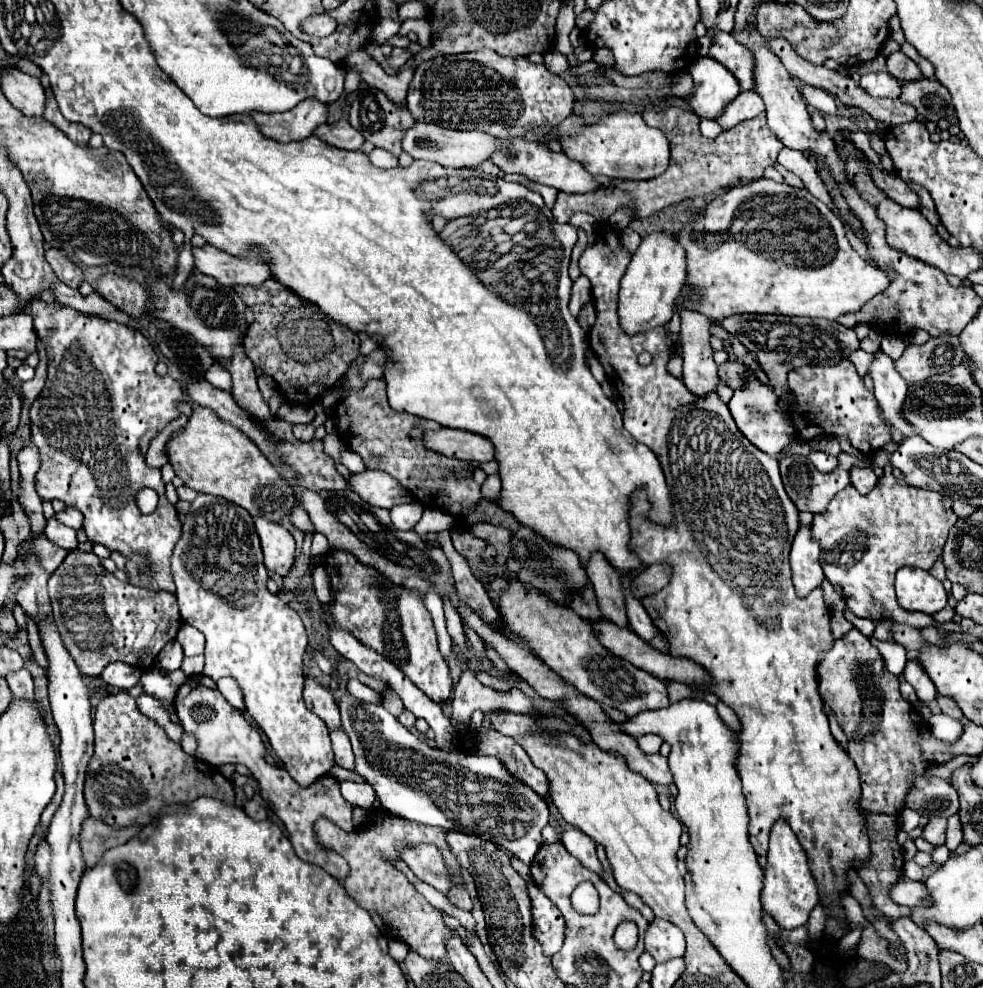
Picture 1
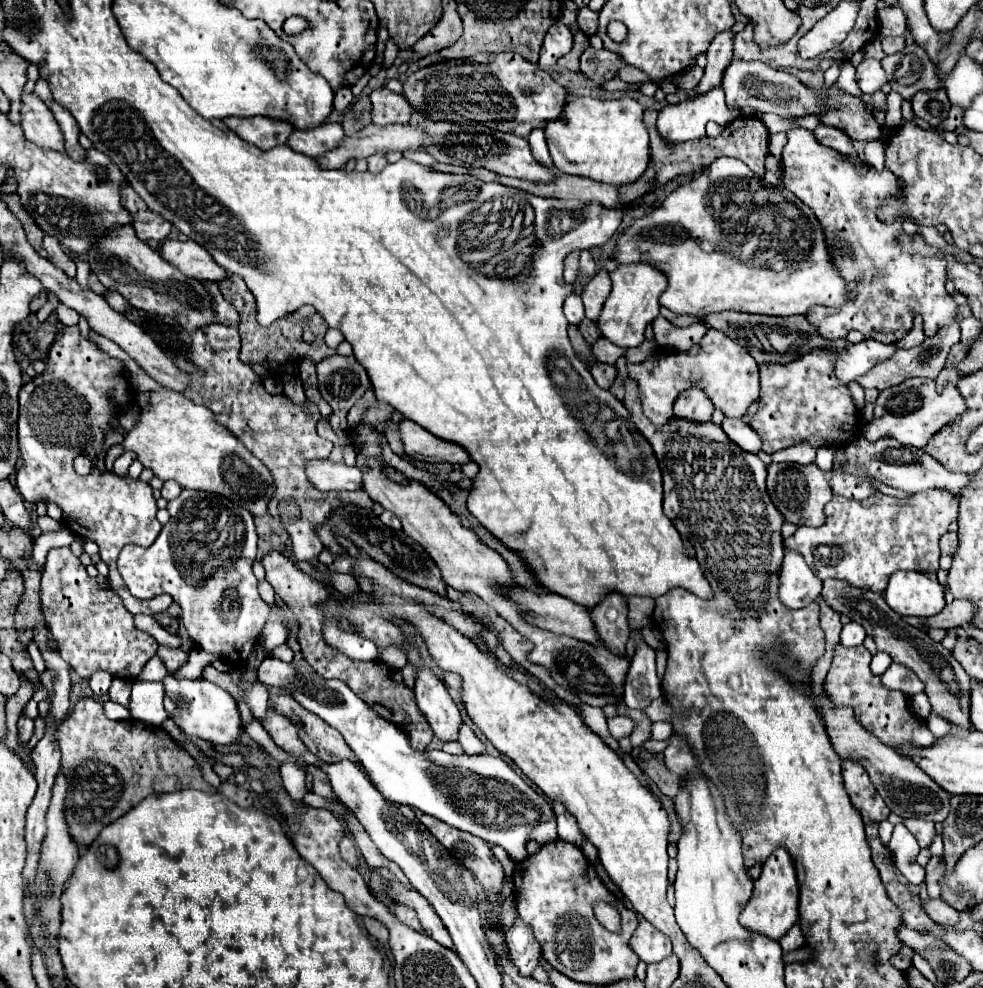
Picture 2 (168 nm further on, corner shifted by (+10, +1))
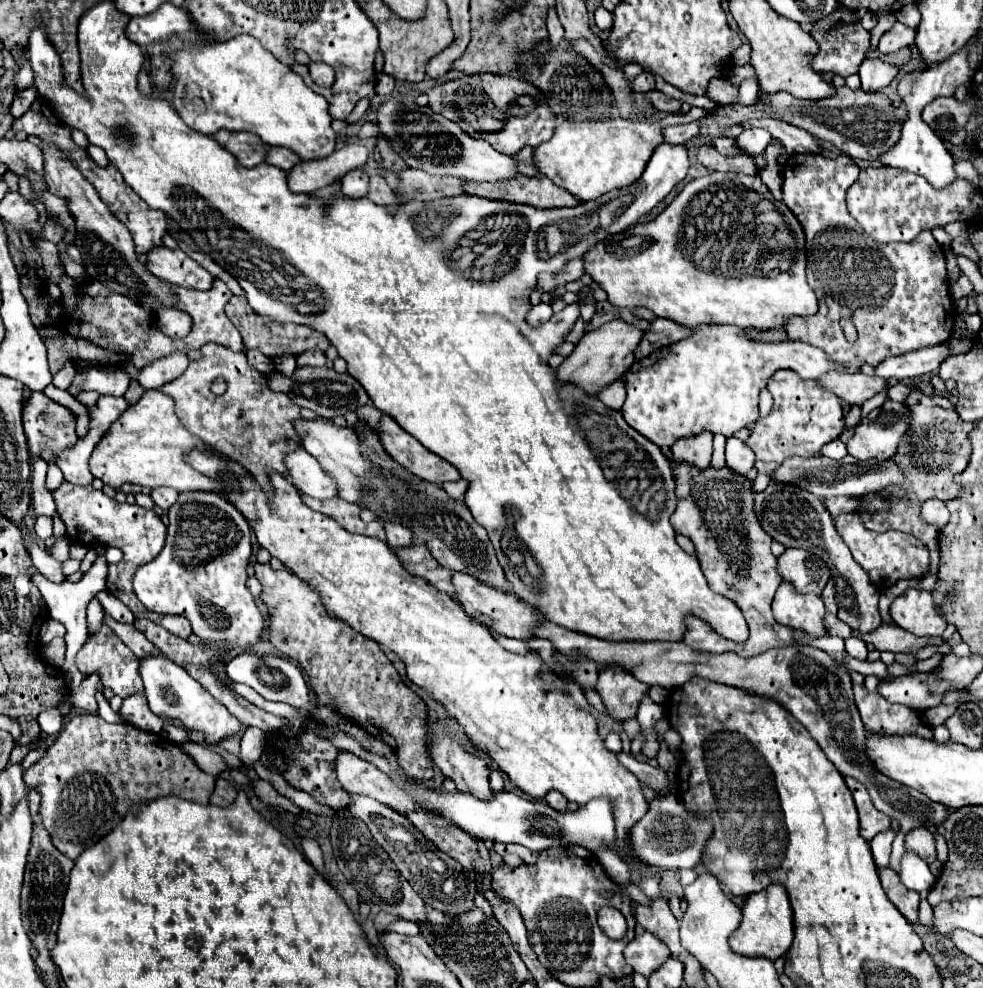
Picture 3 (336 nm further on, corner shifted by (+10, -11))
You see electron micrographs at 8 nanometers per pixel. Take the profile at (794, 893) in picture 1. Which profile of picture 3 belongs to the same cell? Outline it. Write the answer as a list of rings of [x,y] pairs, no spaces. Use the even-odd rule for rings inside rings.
[[[770,884],[764,892],[758,892],[746,900],[742,906],[742,922],[738,930],[728,938],[732,952],[748,956],[748,958],[768,958],[778,960],[786,954],[792,944],[794,926],[792,926],[792,908],[786,896],[786,890],[780,884]]]

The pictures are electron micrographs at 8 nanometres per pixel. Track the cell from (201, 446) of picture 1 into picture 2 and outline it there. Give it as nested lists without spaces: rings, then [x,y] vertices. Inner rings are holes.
[[[168,388],[150,392],[150,408],[142,412],[140,422],[124,436],[122,444],[126,450],[136,452],[138,460],[154,470],[160,480],[176,480],[188,490],[226,496],[248,508],[254,516],[264,516],[274,496],[276,486],[270,470],[264,468],[228,428],[220,426],[206,406],[194,404],[184,394]]]

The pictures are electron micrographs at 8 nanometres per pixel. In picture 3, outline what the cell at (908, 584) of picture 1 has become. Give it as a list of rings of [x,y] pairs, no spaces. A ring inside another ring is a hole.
[[[908,588],[890,606],[896,626],[916,636],[940,636],[946,630],[944,616],[936,610],[932,594]]]

